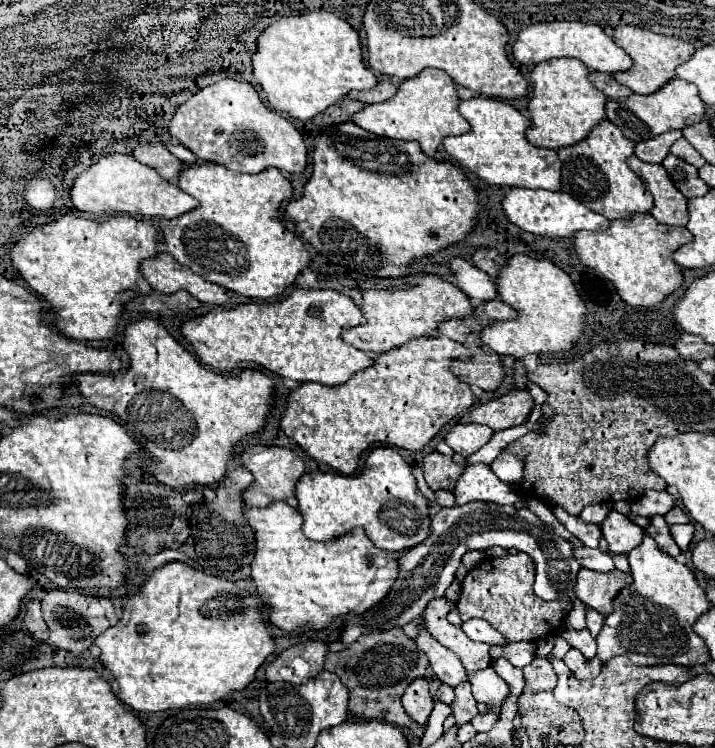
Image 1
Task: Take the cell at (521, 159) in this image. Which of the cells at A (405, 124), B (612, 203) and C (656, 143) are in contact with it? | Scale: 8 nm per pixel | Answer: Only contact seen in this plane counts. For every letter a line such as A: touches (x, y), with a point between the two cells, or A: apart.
A: touches (461, 133)
B: touches (561, 169)
C: apart

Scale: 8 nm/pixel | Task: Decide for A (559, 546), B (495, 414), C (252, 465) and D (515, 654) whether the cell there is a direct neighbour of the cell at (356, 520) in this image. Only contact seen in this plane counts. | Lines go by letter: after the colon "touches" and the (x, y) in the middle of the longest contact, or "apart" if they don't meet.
A: touches (424, 540)
B: apart
C: touches (298, 482)
D: apart

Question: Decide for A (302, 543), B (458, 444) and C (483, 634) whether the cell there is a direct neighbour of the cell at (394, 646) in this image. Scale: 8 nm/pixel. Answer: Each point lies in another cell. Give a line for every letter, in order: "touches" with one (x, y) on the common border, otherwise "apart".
A: apart
B: apart
C: apart

